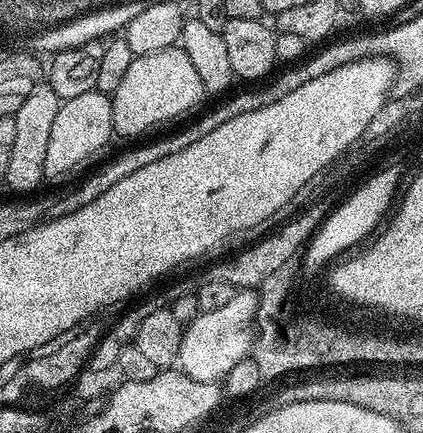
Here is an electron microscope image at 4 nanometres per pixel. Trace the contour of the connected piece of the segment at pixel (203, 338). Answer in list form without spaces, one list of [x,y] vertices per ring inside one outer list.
[[[241,288],[219,311],[199,313],[195,320],[183,326],[178,360],[179,372],[195,381],[219,382],[227,377],[234,363],[245,360],[253,352],[256,324],[257,294],[251,288]]]

